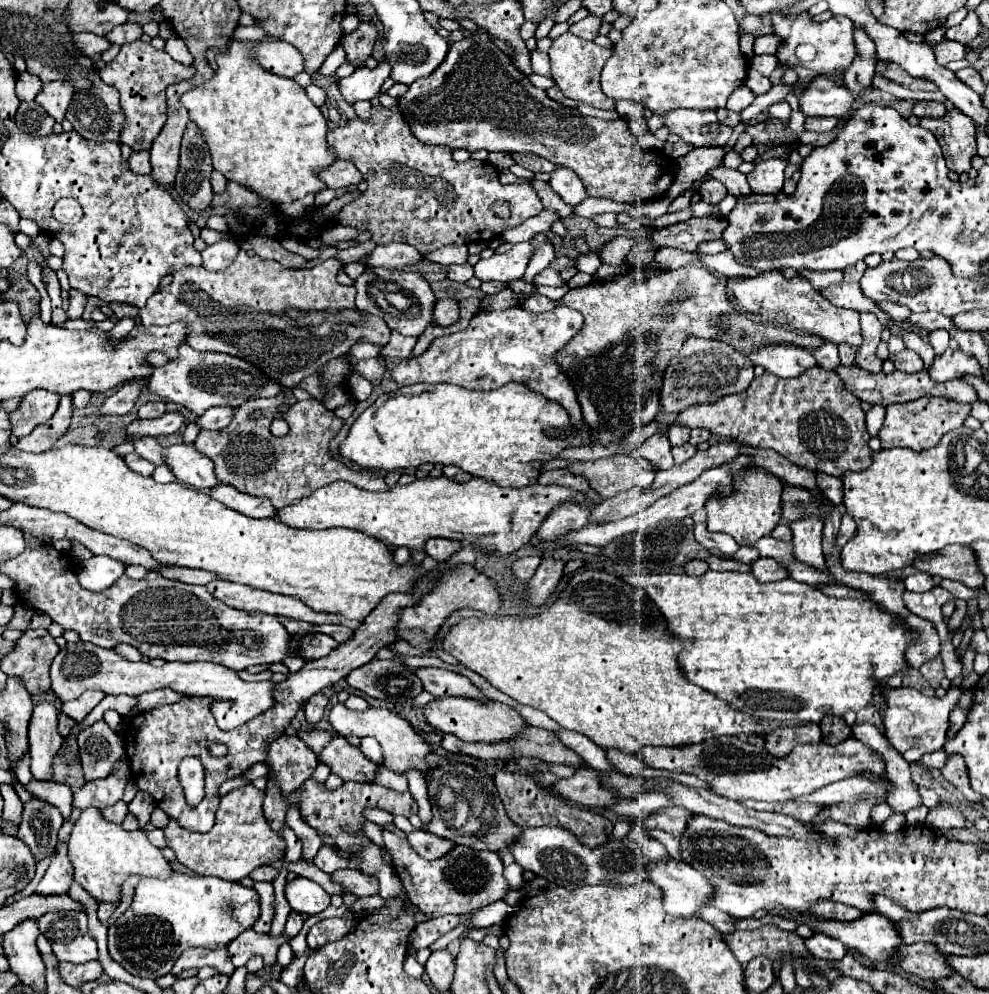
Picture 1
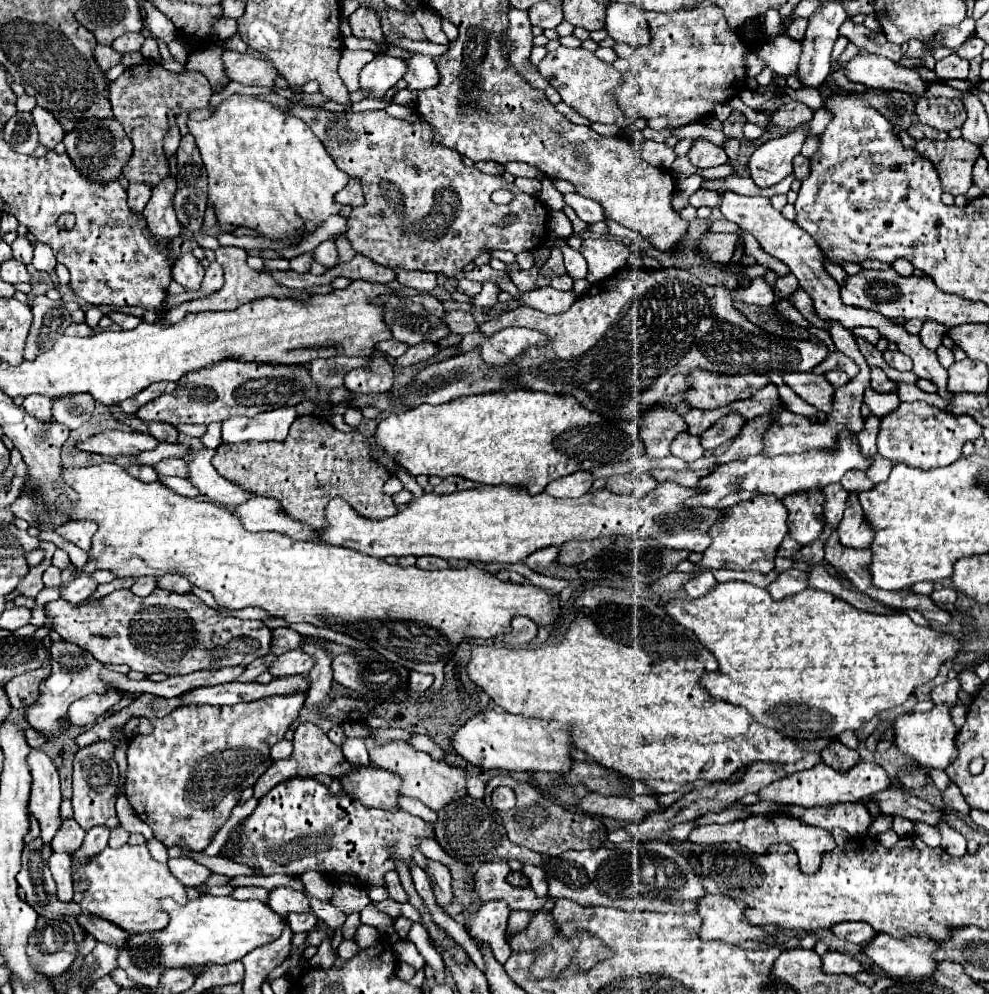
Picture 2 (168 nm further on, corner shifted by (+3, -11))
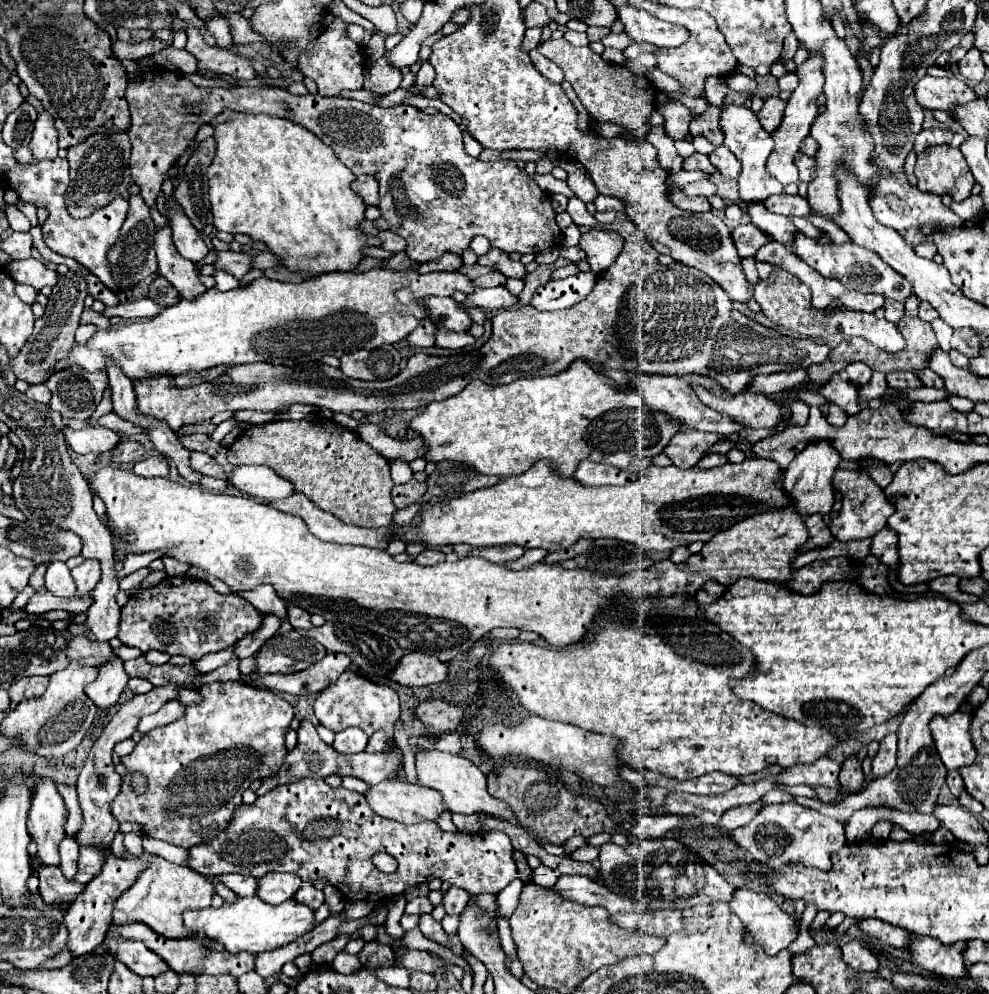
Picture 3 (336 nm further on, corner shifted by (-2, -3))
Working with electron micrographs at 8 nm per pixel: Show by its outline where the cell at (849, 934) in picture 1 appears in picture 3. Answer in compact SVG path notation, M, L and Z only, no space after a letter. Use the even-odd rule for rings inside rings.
M910 935L910 947L906 947L914 965L944 977L966 977L962 949L964 943L952 943L946 947L944 943L938 943L938 939L924 935Z

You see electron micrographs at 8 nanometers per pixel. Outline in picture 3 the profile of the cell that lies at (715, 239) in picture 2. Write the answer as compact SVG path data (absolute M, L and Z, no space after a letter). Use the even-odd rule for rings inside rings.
M744 223L744 225L738 225L734 231L732 231L732 239L734 239L734 245L738 249L738 255L740 257L752 257L762 245L766 245L770 239L766 233L762 233L758 227L754 227L752 223Z

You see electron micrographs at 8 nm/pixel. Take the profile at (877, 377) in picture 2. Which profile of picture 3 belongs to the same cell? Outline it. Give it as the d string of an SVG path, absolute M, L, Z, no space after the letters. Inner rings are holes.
M892 371L886 375L886 381L894 389L910 389L910 387L920 387L920 379L912 371Z

